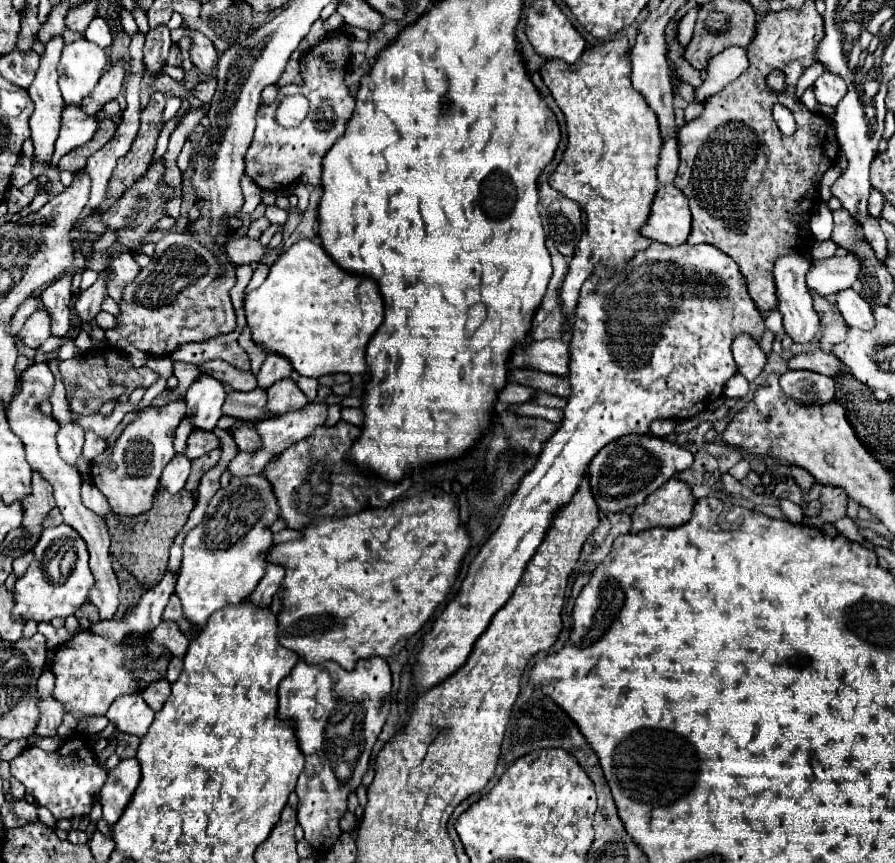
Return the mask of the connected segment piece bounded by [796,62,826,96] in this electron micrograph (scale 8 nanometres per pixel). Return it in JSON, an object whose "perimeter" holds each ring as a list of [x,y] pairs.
{"perimeter":[[[816,62],[816,64],[812,64],[804,74],[802,74],[802,78],[798,80],[798,90],[796,90],[796,96],[802,96],[802,92],[808,88],[808,86],[812,86],[814,84],[814,80],[822,74],[826,70],[826,66],[824,64],[820,64],[820,62]]]}

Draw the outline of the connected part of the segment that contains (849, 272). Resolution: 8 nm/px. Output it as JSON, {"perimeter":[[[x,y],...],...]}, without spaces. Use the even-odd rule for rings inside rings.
{"perimeter":[[[846,254],[842,258],[834,256],[828,260],[814,260],[806,274],[806,284],[810,290],[828,296],[844,288],[852,288],[864,268],[864,260],[856,254]]]}

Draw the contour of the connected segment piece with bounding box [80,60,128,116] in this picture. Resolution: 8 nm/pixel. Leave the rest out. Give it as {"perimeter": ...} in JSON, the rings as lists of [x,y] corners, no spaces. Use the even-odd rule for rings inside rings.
{"perimeter":[[[124,60],[112,62],[112,66],[102,74],[100,82],[96,84],[96,90],[92,90],[92,94],[88,98],[84,98],[80,108],[90,116],[98,114],[106,102],[114,100],[120,94],[126,76],[128,76],[128,72],[124,66]]]}

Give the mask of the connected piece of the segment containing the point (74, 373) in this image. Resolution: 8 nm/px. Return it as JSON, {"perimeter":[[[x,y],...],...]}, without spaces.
{"perimeter":[[[106,348],[96,352],[86,352],[70,360],[60,362],[62,382],[68,392],[70,410],[74,414],[98,414],[100,406],[108,400],[116,400],[122,394],[130,394],[136,388],[150,388],[156,382],[156,374],[146,366],[132,366],[122,350]]]}

